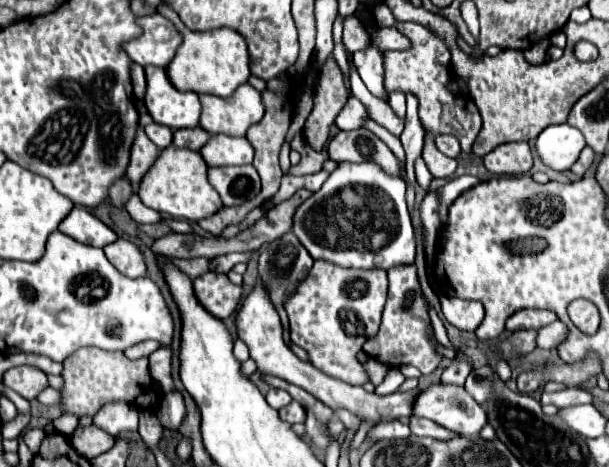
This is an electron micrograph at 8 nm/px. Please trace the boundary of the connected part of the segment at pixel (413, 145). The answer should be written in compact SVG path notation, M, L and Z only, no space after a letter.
M413 94L406 95L405 126L400 141L406 154L406 174L409 184L415 188L417 181L414 170L414 162L421 156L424 144L424 130L418 118L418 99Z

